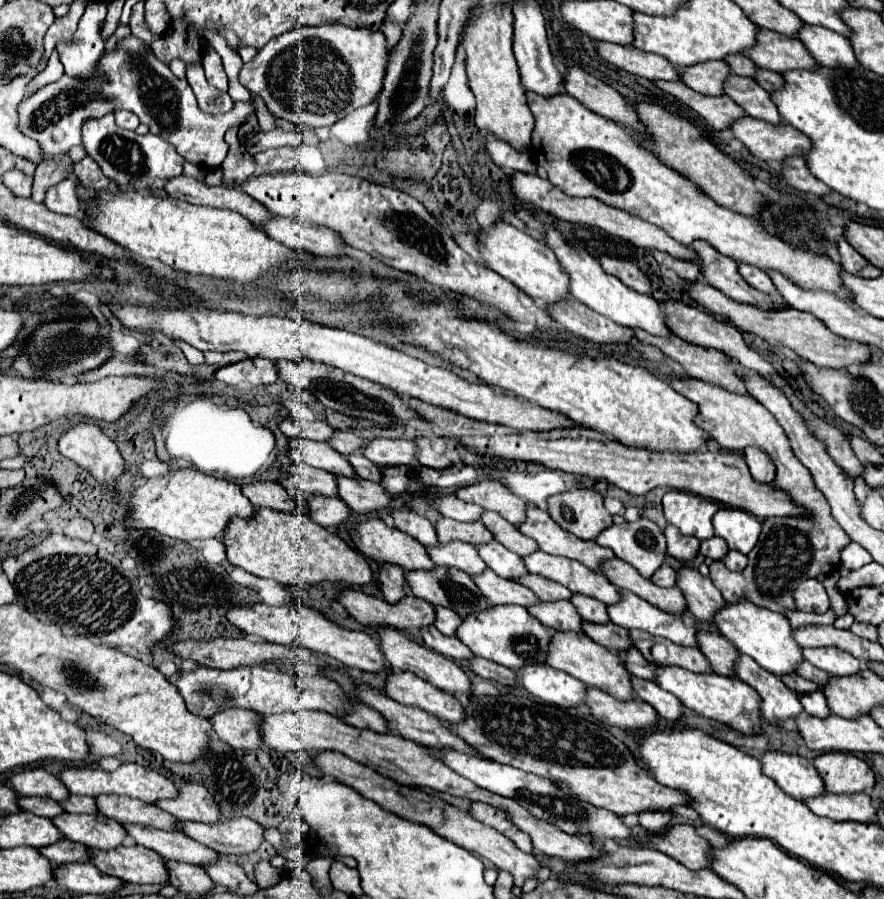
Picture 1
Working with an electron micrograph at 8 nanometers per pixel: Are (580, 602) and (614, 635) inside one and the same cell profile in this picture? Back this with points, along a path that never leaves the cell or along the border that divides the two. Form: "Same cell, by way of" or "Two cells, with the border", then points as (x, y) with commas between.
Two cells, with the border (583, 621), (593, 622), (594, 624), (603, 624), (611, 621)

